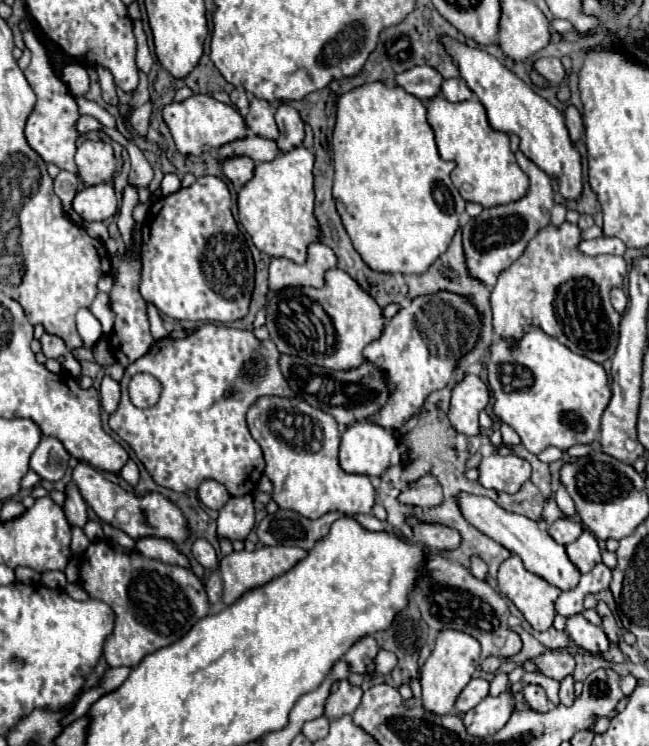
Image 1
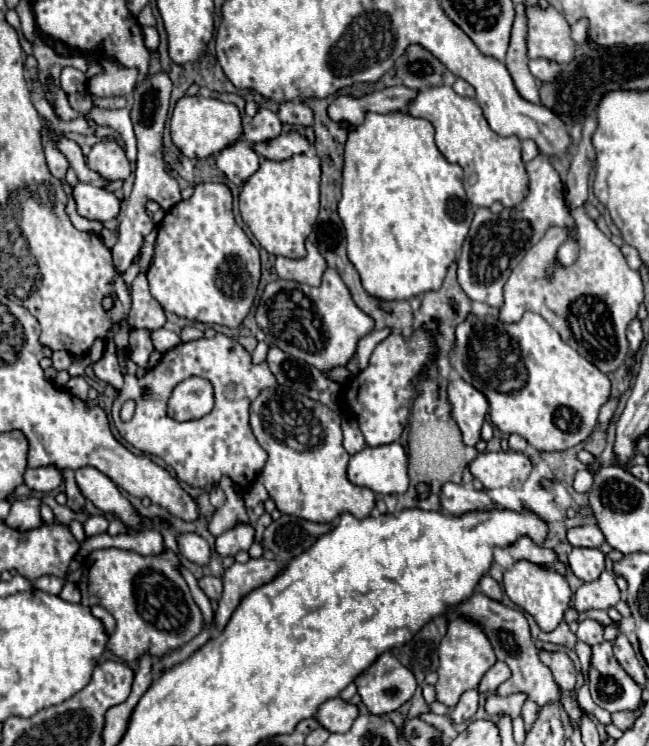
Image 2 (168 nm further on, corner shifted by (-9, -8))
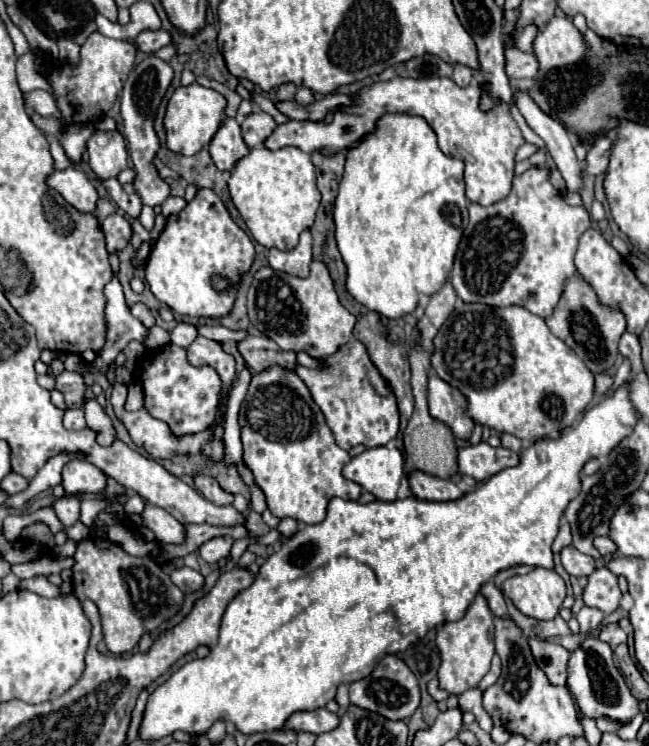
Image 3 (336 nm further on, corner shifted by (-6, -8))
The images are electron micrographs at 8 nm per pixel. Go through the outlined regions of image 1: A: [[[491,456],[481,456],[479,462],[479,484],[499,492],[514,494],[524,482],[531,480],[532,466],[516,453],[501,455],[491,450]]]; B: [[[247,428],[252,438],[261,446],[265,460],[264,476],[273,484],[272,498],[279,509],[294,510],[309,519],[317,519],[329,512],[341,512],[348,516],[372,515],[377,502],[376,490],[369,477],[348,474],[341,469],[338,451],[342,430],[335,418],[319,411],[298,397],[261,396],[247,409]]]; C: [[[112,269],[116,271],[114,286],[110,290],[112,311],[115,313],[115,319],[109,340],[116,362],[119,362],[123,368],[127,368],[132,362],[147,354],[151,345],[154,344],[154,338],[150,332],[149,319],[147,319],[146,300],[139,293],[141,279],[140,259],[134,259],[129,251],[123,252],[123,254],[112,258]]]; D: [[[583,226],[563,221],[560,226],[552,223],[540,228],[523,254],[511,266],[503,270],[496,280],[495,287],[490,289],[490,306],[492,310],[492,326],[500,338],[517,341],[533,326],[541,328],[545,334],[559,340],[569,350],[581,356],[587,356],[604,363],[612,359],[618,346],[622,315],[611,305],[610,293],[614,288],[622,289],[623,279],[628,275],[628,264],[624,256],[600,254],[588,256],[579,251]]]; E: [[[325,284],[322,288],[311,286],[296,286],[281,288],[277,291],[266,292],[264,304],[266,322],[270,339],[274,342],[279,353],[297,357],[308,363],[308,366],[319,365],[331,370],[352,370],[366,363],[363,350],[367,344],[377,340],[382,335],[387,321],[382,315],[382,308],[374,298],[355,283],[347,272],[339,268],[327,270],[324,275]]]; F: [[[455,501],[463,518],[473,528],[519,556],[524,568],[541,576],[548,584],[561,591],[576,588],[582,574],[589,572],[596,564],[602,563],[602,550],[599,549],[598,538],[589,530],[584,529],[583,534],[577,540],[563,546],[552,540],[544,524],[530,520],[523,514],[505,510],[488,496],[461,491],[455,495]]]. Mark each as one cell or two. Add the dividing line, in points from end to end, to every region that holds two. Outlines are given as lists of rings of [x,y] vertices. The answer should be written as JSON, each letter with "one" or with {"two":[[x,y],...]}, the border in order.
{"A":"one","B":"one","C":"one","D":"one","E":"one","F":{"two":[[565,546],[568,559],[581,574]]}}

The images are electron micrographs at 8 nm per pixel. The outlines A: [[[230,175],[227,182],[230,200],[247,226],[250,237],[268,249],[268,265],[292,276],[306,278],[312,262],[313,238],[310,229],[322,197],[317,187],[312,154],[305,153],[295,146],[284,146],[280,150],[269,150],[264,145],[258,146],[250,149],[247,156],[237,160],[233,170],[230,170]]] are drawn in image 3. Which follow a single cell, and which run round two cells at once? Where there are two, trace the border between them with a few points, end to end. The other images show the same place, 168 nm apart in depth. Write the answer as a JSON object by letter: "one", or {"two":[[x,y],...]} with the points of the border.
{"A":{"two":[[309,229],[306,228],[298,236],[297,243],[291,249],[268,249]]}}

